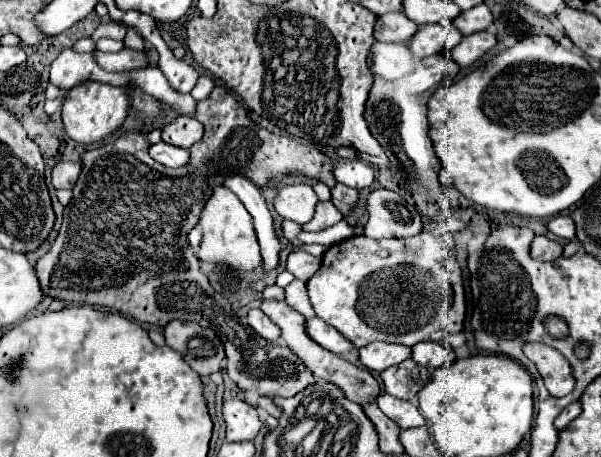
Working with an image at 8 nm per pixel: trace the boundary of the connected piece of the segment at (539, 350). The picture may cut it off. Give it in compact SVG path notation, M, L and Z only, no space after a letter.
M526 344L524 354L536 364L546 390L552 396L566 396L574 388L574 378L568 360L546 344Z

